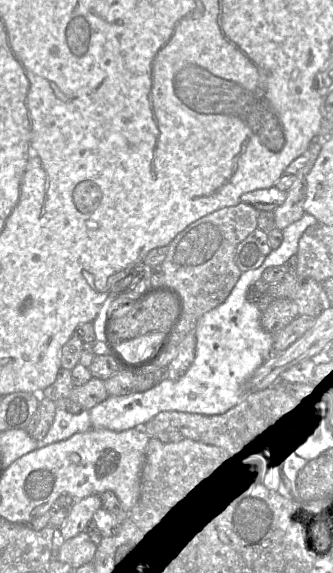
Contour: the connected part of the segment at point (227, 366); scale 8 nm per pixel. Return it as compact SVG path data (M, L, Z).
M309 213L283 229L281 245L272 250L257 269L242 272L228 298L199 317L194 330L196 337L195 358L178 380L166 376L155 386L142 392L120 396L109 395L90 410L83 409L72 414L64 409L56 409L56 414L47 434L37 447L65 440L72 435L91 428L124 431L142 426L162 411L179 411L203 415L223 414L238 405L247 395L246 384L253 373L273 353L273 334L265 331L261 325L262 311L257 304L247 299L247 290L261 279L265 269L283 265L298 252L299 239L304 231L317 222Z

